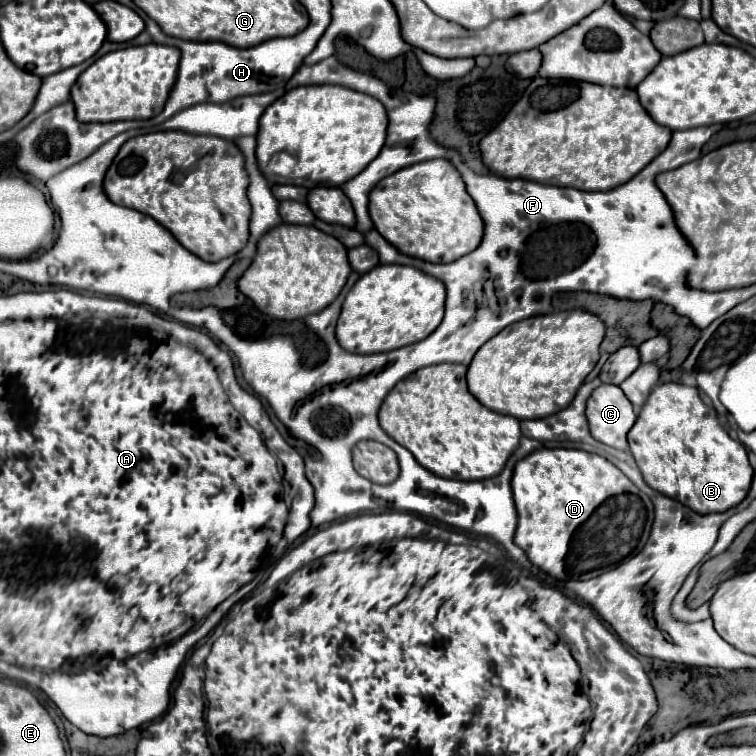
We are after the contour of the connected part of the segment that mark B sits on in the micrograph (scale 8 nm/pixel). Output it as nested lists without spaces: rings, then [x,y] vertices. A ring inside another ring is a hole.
[[[673,382],[657,384],[627,440],[643,480],[653,490],[679,500],[697,514],[725,512],[737,506],[751,488],[753,468],[745,448],[725,432],[717,422],[715,410],[701,402],[697,388]]]

